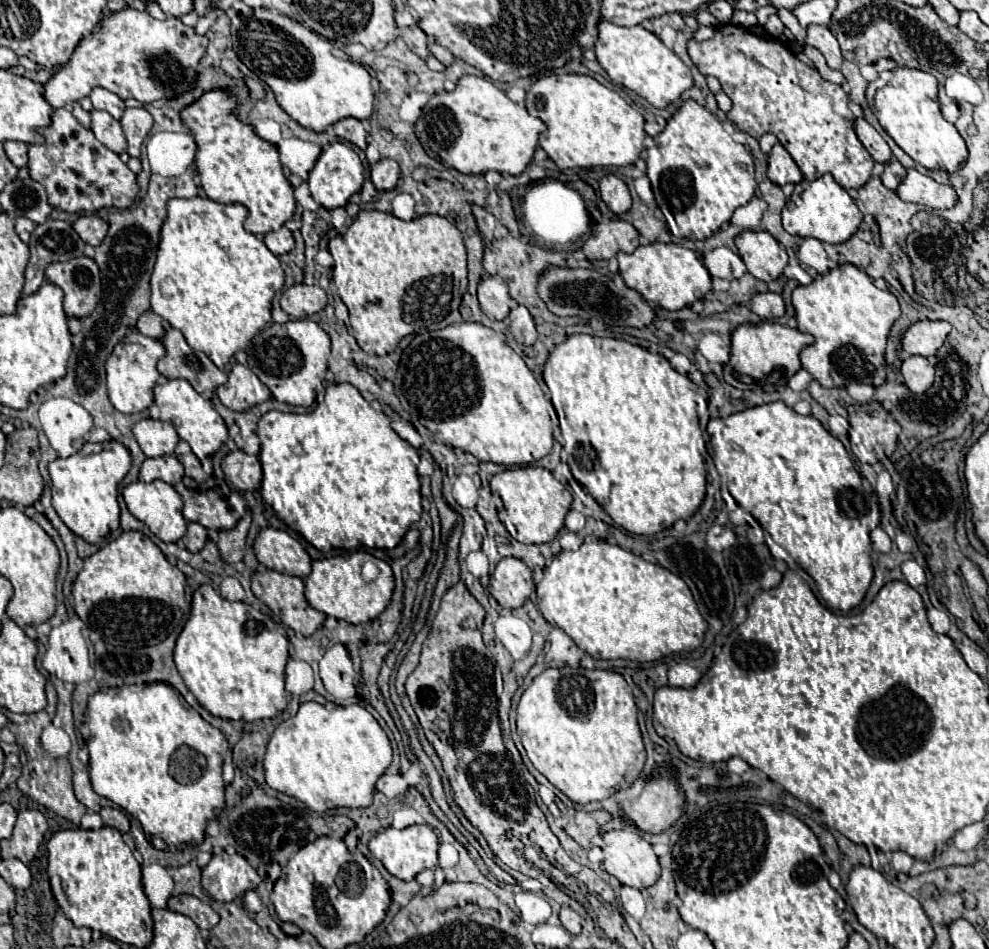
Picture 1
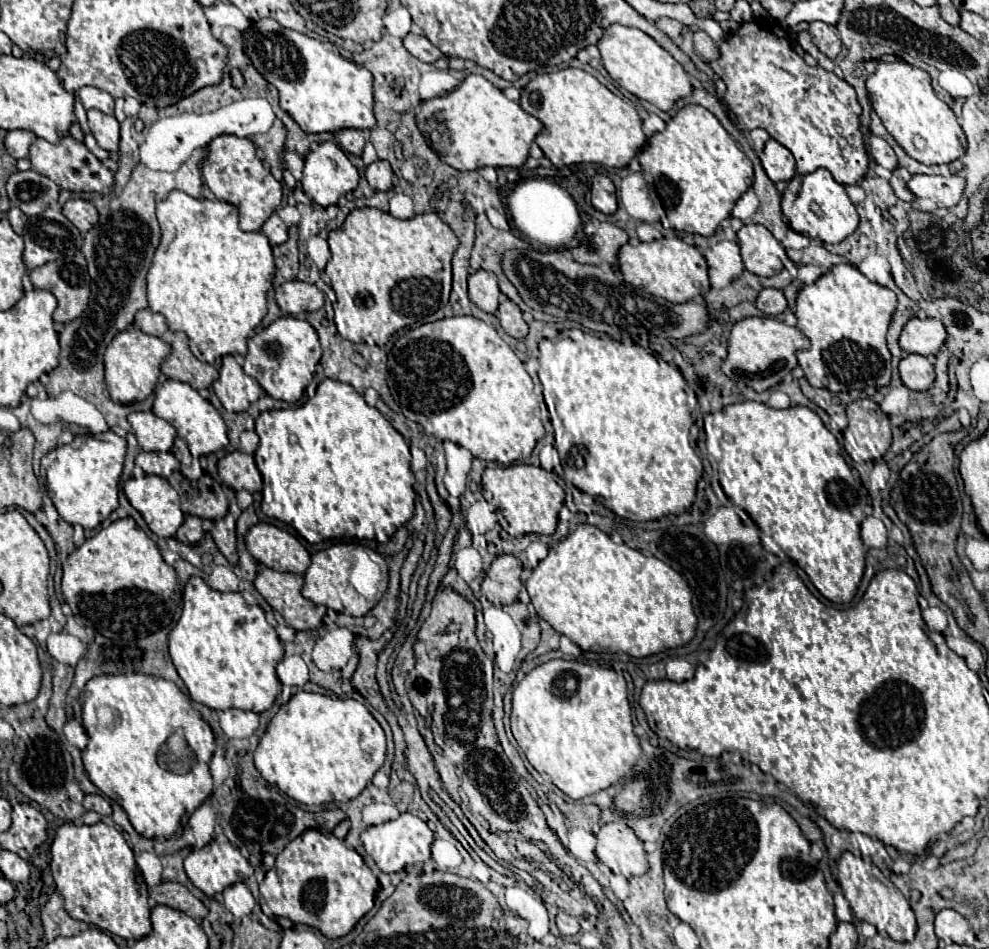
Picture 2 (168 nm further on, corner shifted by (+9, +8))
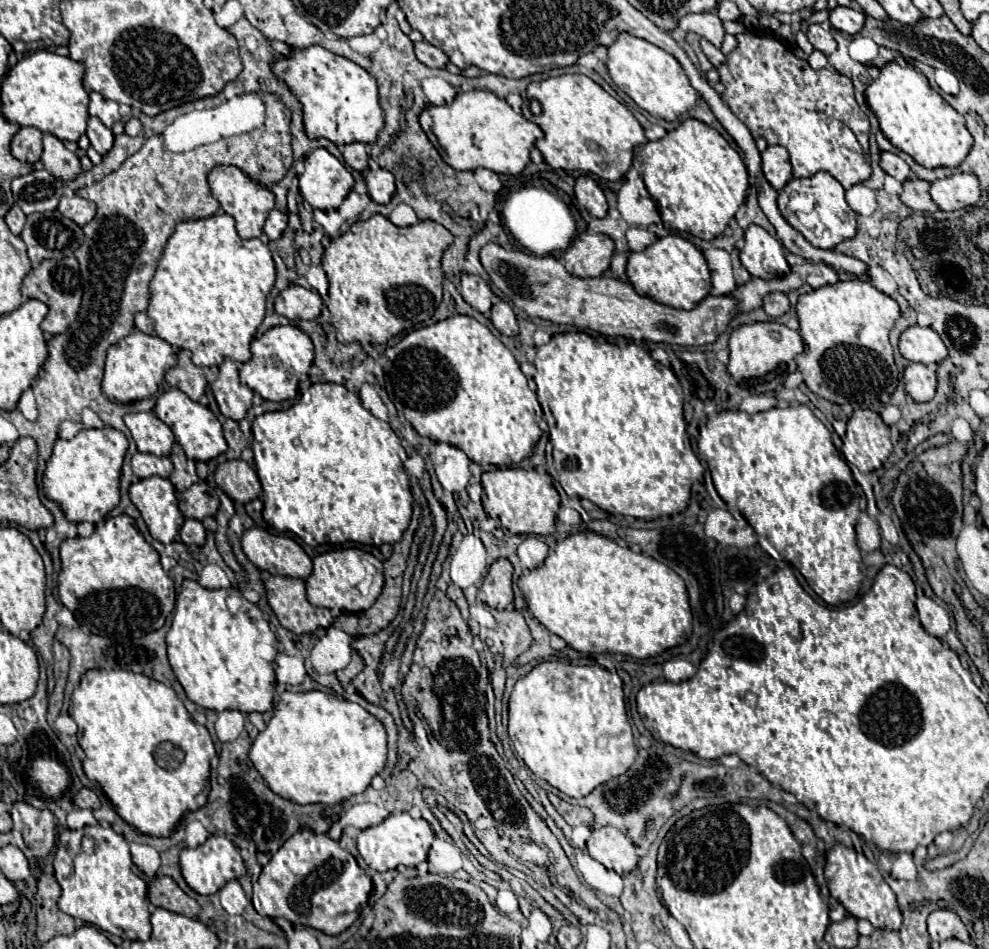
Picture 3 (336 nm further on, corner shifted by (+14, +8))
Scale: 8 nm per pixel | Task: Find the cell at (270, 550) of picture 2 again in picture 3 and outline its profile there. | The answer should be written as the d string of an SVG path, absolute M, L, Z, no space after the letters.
M252 527L242 535L242 549L258 569L270 575L298 579L312 575L312 559L292 537L272 535L262 527Z

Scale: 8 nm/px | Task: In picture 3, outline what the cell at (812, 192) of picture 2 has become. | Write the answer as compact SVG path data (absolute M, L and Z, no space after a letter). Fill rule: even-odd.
M820 171L820 173L816 173L814 177L808 177L808 179L796 179L796 177L790 179L786 183L786 187L782 187L778 191L778 207L782 211L782 217L790 225L794 225L806 237L806 241L810 241L814 247L834 249L838 243L852 239L856 235L856 213L848 207L848 203L844 199L844 187L830 173ZM812 209L818 209L820 221L824 223L824 231L822 231L820 237L814 235L814 233L808 233L796 217L796 211L812 211Z

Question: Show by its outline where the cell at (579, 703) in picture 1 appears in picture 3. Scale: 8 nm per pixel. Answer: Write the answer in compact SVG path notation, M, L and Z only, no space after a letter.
M564 659L542 661L526 677L518 679L510 695L508 733L514 753L542 781L560 789L568 797L586 797L598 785L624 775L636 759L632 727L628 723L622 679L598 665L580 666Z

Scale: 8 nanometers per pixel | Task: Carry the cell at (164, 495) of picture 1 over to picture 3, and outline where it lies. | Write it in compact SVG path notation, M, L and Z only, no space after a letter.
M162 477L140 479L130 487L130 499L142 513L148 531L160 543L172 543L178 537L184 515L178 509L174 485Z

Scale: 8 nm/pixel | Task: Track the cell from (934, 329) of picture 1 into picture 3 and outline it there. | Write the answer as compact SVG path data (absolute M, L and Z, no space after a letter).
M914 325L908 327L900 337L900 353L912 363L934 365L944 361L948 349L934 329Z

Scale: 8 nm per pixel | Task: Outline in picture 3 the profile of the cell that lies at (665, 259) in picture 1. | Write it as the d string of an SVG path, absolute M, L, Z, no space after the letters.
M668 235L664 239L656 239L644 251L630 253L626 273L630 283L640 295L652 297L654 301L676 309L694 309L712 291L710 269L702 251L680 235Z

